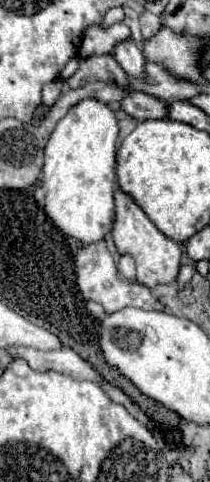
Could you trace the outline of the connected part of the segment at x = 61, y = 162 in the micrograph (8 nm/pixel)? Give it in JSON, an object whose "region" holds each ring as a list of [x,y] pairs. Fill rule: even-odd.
{"region":[[[83,99],[57,123],[45,147],[43,191],[45,213],[61,233],[79,243],[97,243],[111,231],[115,219],[115,141],[119,121],[97,99]]]}

